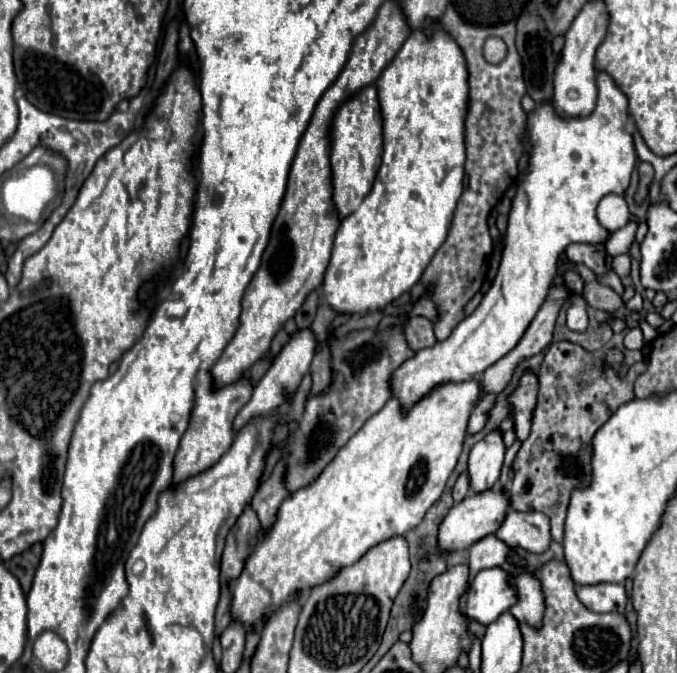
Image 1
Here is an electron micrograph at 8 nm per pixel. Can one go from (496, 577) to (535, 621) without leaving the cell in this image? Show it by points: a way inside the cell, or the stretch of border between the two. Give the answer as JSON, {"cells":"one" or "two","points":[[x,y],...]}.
{"cells":"two","points":[[511,611],[511,608],[515,606],[515,604],[517,604],[517,602],[519,601],[519,593],[517,592],[517,587],[511,582],[513,575]]}

